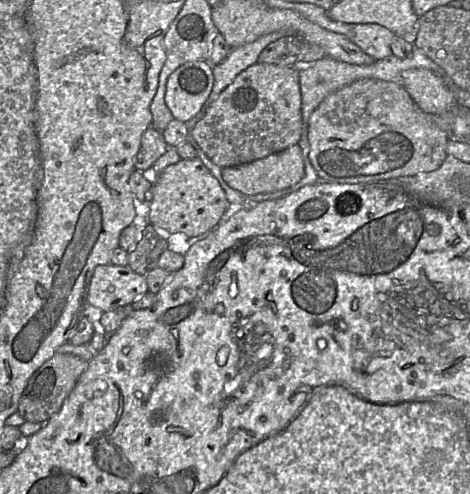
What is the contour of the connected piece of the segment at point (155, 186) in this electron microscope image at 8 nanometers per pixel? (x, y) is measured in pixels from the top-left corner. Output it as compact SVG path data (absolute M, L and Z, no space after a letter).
M198 158L180 159L153 179L147 202L150 225L164 234L183 233L199 238L215 229L234 209L218 180Z

